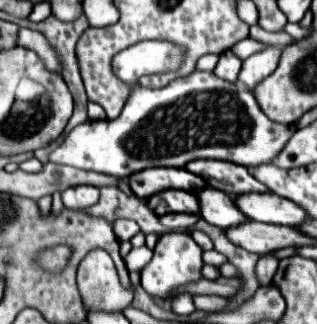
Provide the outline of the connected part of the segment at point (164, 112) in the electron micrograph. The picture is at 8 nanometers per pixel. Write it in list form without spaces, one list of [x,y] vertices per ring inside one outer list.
[[[116,57],[112,61],[112,69],[116,77],[132,89],[120,117],[116,117],[114,121],[104,119],[104,121],[86,121],[78,125],[48,155],[48,161],[58,165],[72,165],[84,171],[106,173],[114,177],[130,177],[132,173],[138,173],[148,167],[186,167],[186,163],[194,159],[220,159],[244,167],[256,167],[272,161],[296,131],[294,125],[280,125],[270,121],[264,115],[264,111],[256,105],[256,99],[248,89],[236,83],[228,83],[216,77],[212,71],[192,73],[190,77],[172,81],[164,89],[146,89],[138,83],[140,77],[138,71],[134,71],[136,67],[130,67],[130,59]]]

